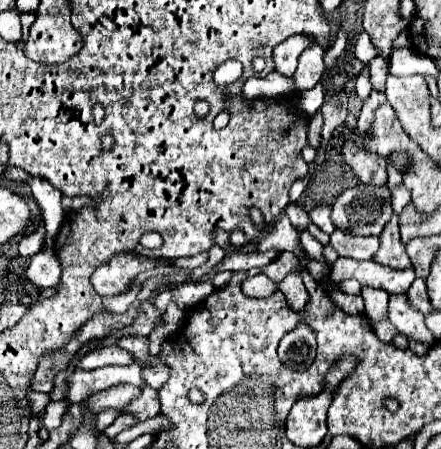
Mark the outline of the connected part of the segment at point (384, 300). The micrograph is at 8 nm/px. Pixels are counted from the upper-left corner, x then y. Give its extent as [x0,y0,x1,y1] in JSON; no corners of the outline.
[361,287,388,323]

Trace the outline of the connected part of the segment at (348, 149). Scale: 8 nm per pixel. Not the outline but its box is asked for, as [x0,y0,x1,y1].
[342,143,386,185]

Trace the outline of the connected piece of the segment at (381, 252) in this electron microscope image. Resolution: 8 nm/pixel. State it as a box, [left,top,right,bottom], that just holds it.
[374,215,410,269]

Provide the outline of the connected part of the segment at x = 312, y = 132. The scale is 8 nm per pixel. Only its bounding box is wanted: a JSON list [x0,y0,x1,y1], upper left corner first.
[308,114,323,147]

